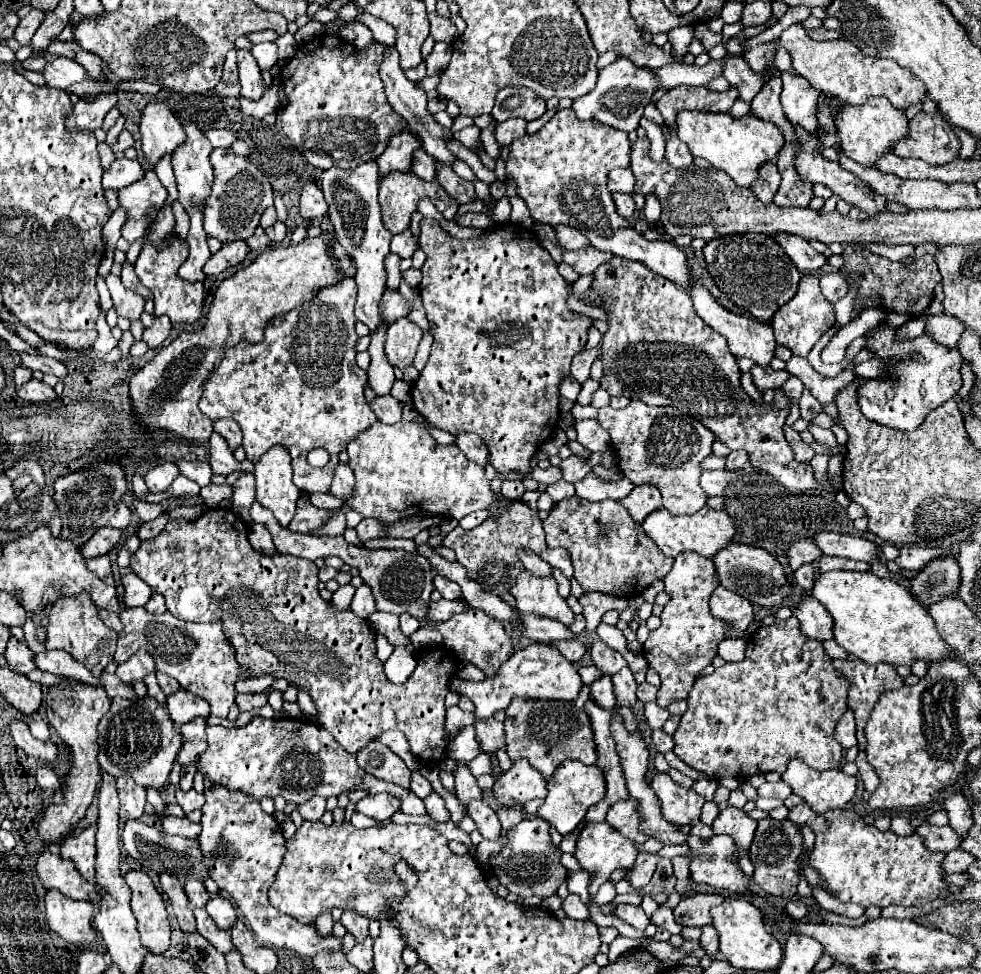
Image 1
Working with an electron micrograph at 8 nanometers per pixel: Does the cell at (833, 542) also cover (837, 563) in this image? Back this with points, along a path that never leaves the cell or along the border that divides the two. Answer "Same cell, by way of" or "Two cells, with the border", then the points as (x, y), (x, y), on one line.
Two cells, with the border (824, 555), (843, 557), (846, 559), (850, 558), (851, 560), (863, 561), (867, 562), (867, 564), (870, 564)

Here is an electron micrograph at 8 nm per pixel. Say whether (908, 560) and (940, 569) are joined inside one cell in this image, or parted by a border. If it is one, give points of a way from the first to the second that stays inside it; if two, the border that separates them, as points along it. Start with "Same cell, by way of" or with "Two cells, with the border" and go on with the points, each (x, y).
Two cells, with the border (916, 572), (920, 572), (923, 568), (925, 568), (927, 564), (929, 564), (929, 562), (932, 562), (933, 560), (946, 558), (948, 555), (950, 555)

